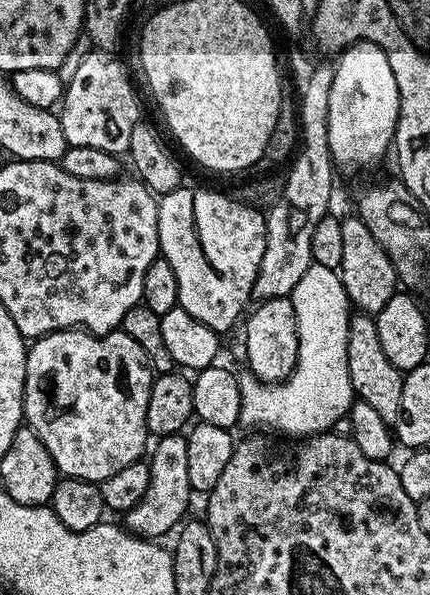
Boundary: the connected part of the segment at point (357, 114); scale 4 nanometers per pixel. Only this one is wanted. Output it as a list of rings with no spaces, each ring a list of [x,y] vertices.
[[[351,43],[335,59],[335,81],[331,81],[331,101],[327,109],[329,124],[327,137],[334,164],[338,168],[357,171],[360,167],[373,167],[385,154],[390,154],[397,133],[399,117],[399,85],[395,85],[395,73],[391,73],[391,61],[387,61],[387,53],[374,43]]]

